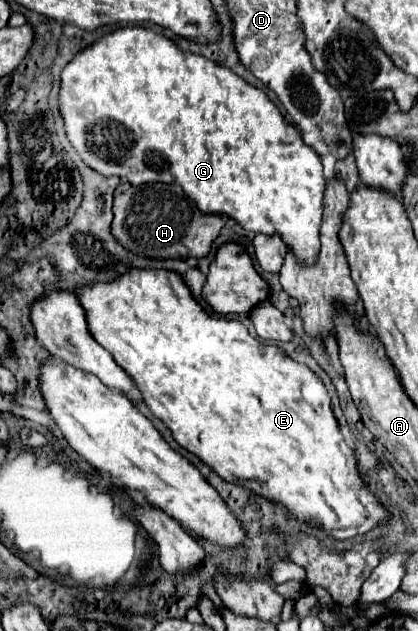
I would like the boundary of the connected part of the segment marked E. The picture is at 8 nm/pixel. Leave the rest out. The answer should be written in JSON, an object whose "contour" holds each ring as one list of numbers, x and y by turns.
{"contour":[[131,267,125,275,119,275,117,279,113,279,109,283,93,281,93,283,87,283,87,285,77,287,75,293,77,293,77,297,73,293,67,293,67,291,45,291,45,295,41,295,41,299,35,299,33,301,33,307,31,307,31,323,33,323,35,335,37,335,37,345,43,347,43,349,47,349,51,355,57,355,57,357,65,359,73,367,97,375,105,385,109,385,111,389,117,389,121,393,127,393,127,389,133,389,133,383,135,383,135,387,139,389,139,393,143,397,143,403,149,407,149,411,155,417,159,417,171,429,173,439,183,449,187,449,189,453,197,455,203,463,207,463,219,477,223,477,227,481,231,481,231,477,239,477,239,479,245,479,245,481,257,481,259,487,261,487,257,491,259,495,263,495,263,497,279,503,287,511,295,513,299,519,307,519,307,521,315,519,335,539,351,539,355,535,363,535,369,529,373,529,381,519,385,519,385,517,391,515,377,501,377,497,367,491,365,483,361,481,361,477,357,473,357,467,355,467,357,463,355,463,355,457,353,457,353,449,345,443,345,439,343,439,343,435,341,435,341,431,337,427,337,419,335,419,335,415,331,411,329,395,327,395,327,389,321,383,321,379,307,365,301,365,301,363,289,359,277,345,267,345,267,343,261,343,259,339,251,337,249,331,247,331,247,327,243,323,239,323,235,319,211,317,193,299,187,283,181,279,181,275,177,275,177,271,165,271,165,269,155,269,155,267,145,267,145,269]]}

